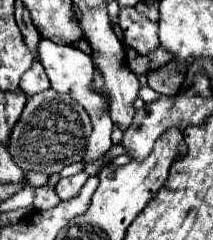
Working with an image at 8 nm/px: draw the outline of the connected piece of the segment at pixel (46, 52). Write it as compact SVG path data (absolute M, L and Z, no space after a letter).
M42 39L42 45L38 47L38 57L40 57L40 63L46 69L46 75L50 77L52 89L58 91L58 93L68 93L74 101L78 101L86 109L86 113L92 119L94 129L92 129L92 135L90 135L86 157L82 161L86 163L86 161L92 161L92 159L100 157L104 151L108 151L112 147L110 137L112 137L114 123L110 119L106 97L100 91L94 91L94 87L92 87L92 83L94 83L94 63L90 61L90 55L76 49L76 47L72 47L72 45L62 45L62 43Z

